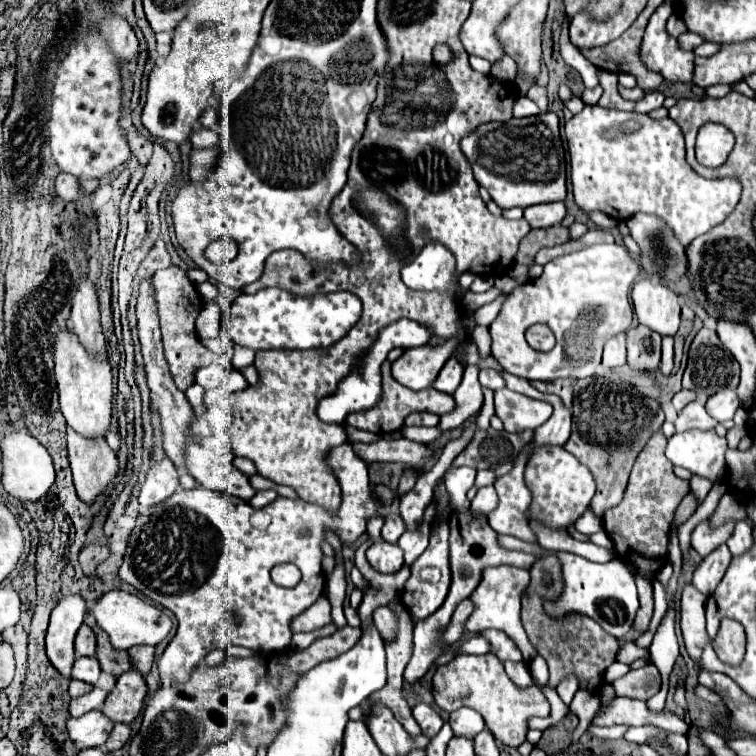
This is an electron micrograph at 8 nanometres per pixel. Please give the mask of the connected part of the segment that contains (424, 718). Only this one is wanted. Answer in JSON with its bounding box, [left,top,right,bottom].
[412,703,444,737]

